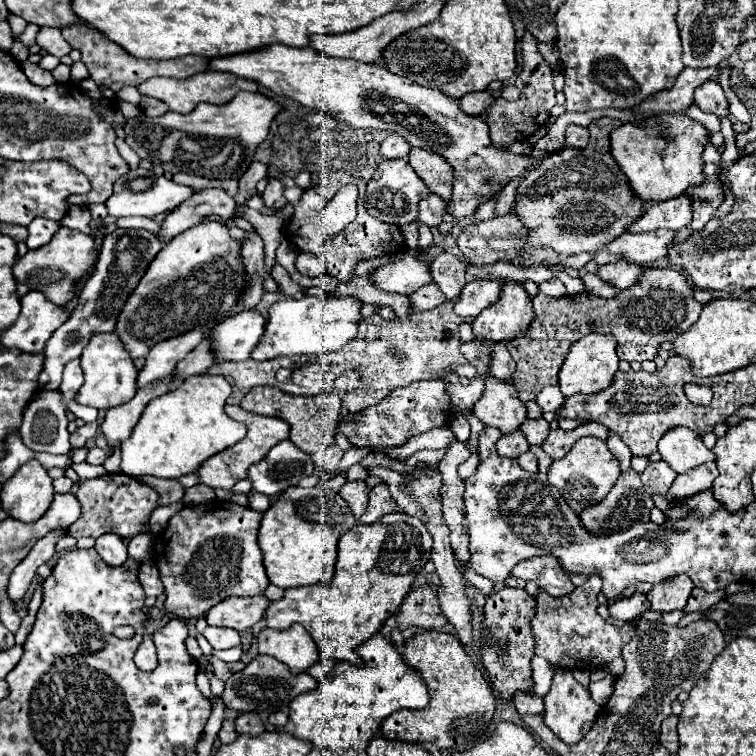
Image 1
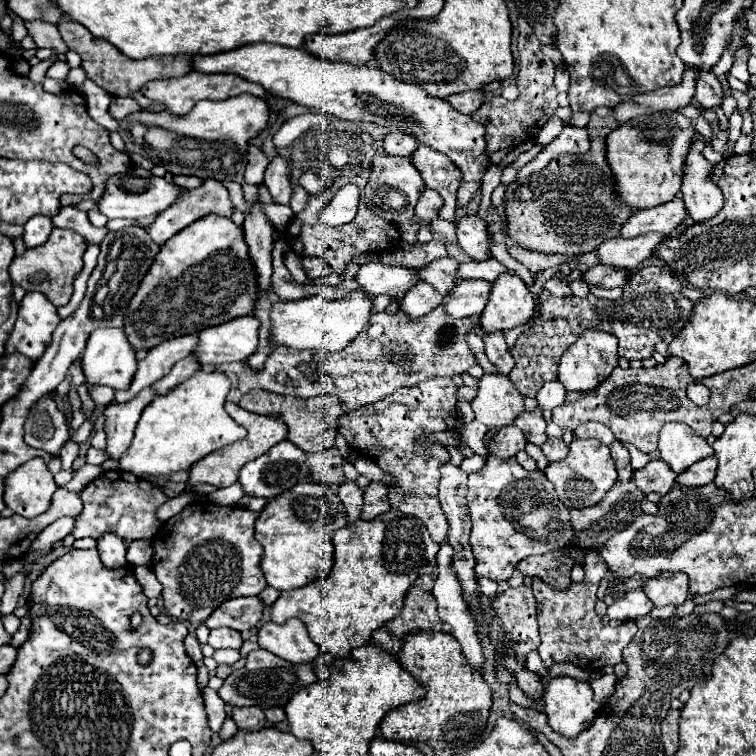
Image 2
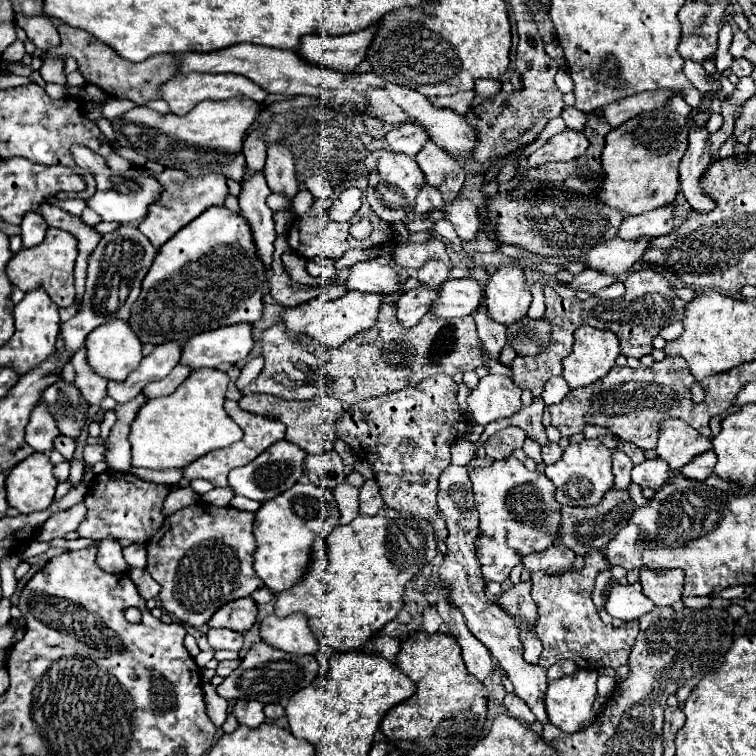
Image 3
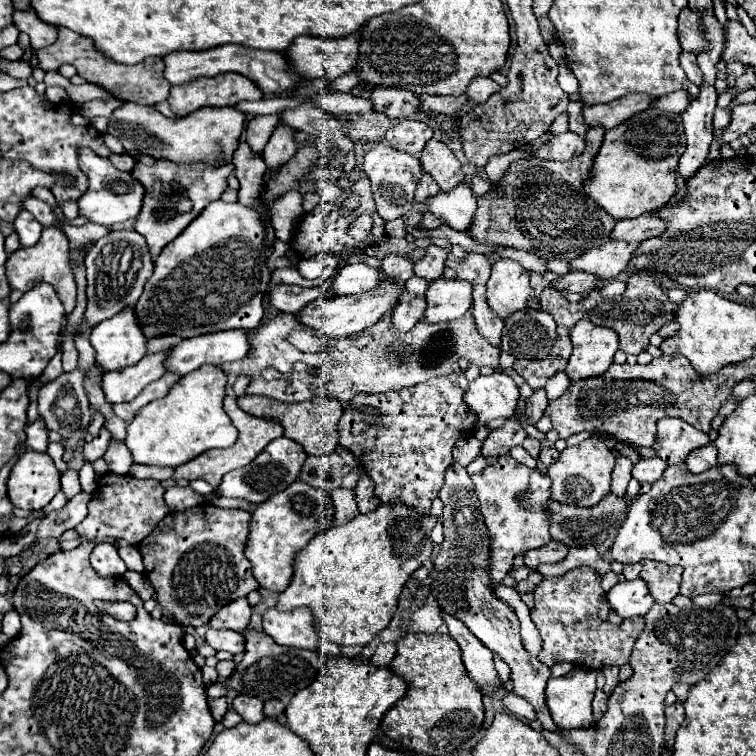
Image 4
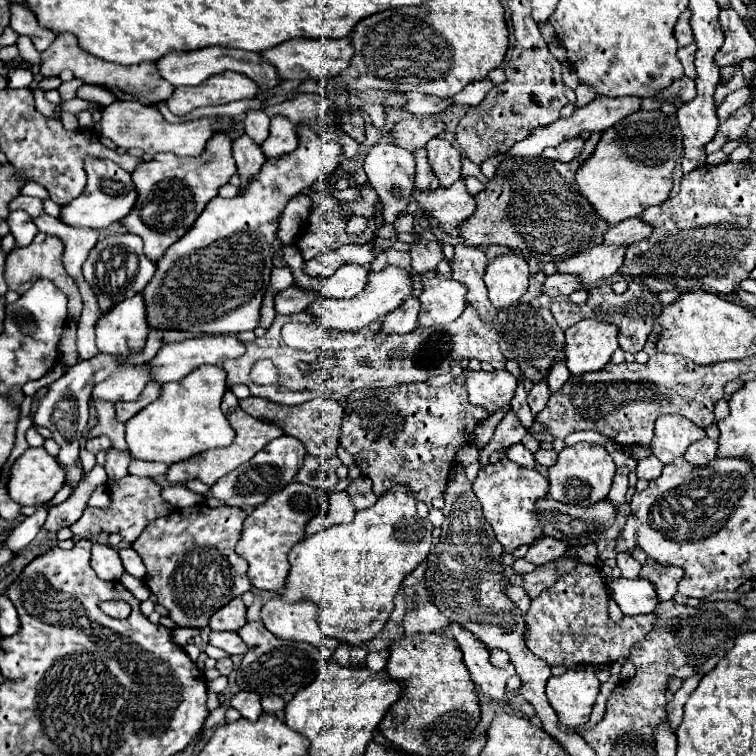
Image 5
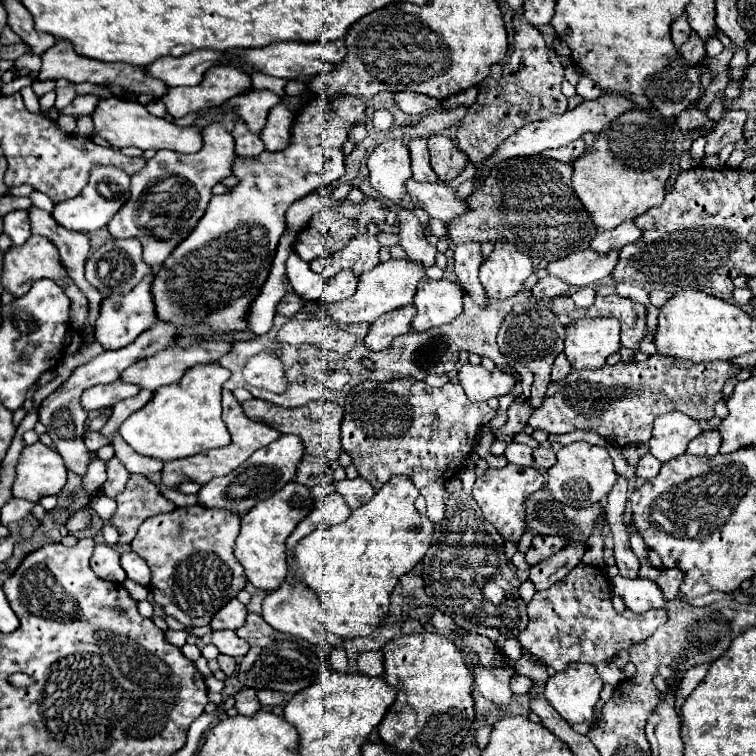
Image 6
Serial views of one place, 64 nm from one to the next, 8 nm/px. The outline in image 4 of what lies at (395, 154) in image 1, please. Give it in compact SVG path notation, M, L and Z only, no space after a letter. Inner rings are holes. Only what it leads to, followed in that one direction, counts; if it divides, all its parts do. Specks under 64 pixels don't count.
M400 120L386 132L386 140L390 146L404 150L416 158L432 136L434 130L424 120Z

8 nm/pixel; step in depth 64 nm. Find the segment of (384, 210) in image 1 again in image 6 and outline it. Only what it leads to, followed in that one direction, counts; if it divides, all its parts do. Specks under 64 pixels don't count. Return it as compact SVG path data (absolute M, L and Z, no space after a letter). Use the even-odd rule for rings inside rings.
M388 138L368 156L372 186L394 204L406 194L404 182L412 176L408 146L400 138Z

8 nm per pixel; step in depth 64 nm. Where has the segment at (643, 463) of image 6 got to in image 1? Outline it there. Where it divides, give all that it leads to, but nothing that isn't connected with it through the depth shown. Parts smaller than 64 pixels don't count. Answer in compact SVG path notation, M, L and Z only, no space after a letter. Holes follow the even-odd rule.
M664 460L650 462L646 466L646 470L640 474L640 480L642 480L646 492L648 494L660 494L660 496L666 496L674 478L676 478L676 472Z

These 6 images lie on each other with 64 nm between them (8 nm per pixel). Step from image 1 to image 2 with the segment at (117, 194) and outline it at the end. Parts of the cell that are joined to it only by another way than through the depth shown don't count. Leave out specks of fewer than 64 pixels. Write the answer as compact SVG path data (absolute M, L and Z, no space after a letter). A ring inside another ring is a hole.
M132 166L126 174L110 176L106 180L104 196L100 196L100 202L96 202L96 204L98 204L98 210L108 218L142 220L142 218L148 218L148 216L156 216L158 212L168 208L168 204L172 204L180 192L182 192L180 186L168 184L164 178L154 176L150 170Z

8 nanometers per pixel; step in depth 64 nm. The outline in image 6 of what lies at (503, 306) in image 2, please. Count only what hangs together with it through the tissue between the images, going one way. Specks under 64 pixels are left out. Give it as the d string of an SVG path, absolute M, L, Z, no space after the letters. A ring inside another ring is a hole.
M492 242L494 250L480 268L480 282L490 298L508 298L522 290L522 282L532 274L532 260L512 242Z

